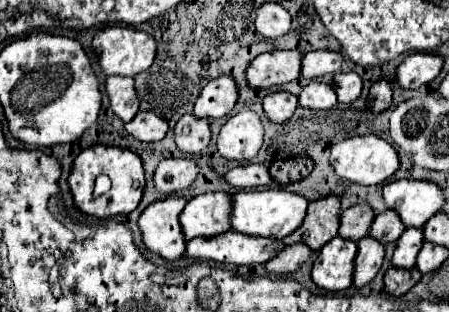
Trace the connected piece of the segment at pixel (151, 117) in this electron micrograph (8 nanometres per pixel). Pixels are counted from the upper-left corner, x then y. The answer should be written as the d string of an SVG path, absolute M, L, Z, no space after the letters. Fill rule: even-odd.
M153 111L137 113L135 119L125 125L125 131L139 141L161 141L167 133L167 121Z

